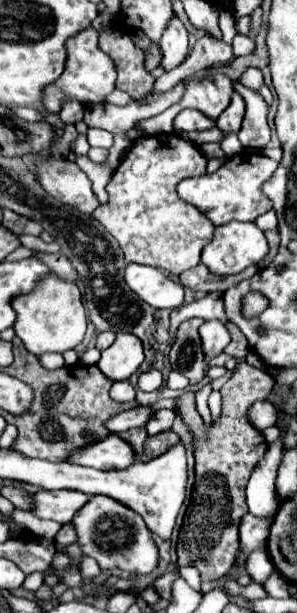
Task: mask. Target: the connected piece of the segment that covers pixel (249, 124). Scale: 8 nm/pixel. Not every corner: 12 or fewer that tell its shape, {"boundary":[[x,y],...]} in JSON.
{"boundary":[[238,80],[234,90],[244,96],[246,116],[238,140],[244,148],[270,142],[268,104]]}

